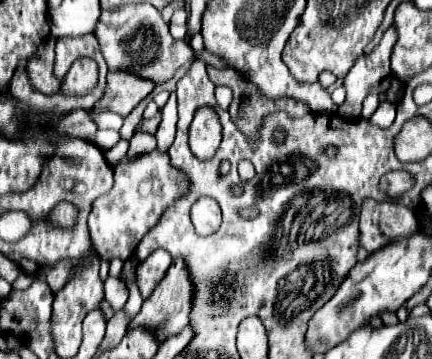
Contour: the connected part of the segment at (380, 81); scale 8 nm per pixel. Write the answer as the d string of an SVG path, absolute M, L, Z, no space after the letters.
M391 27L385 31L383 41L371 53L359 55L359 59L353 63L351 71L343 79L346 99L340 106L340 116L358 119L365 97L369 93L381 93L389 87L393 79L393 71L389 67L393 43L395 43L395 29Z

